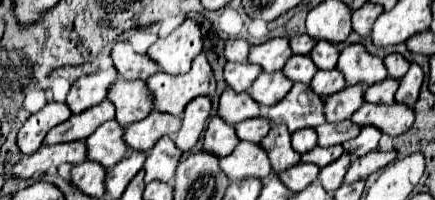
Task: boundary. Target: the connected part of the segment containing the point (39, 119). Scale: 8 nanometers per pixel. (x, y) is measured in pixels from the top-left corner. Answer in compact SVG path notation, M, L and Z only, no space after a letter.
M48 102L42 110L32 114L18 132L18 146L22 154L32 154L42 146L44 136L56 124L68 120L72 116L66 102Z

